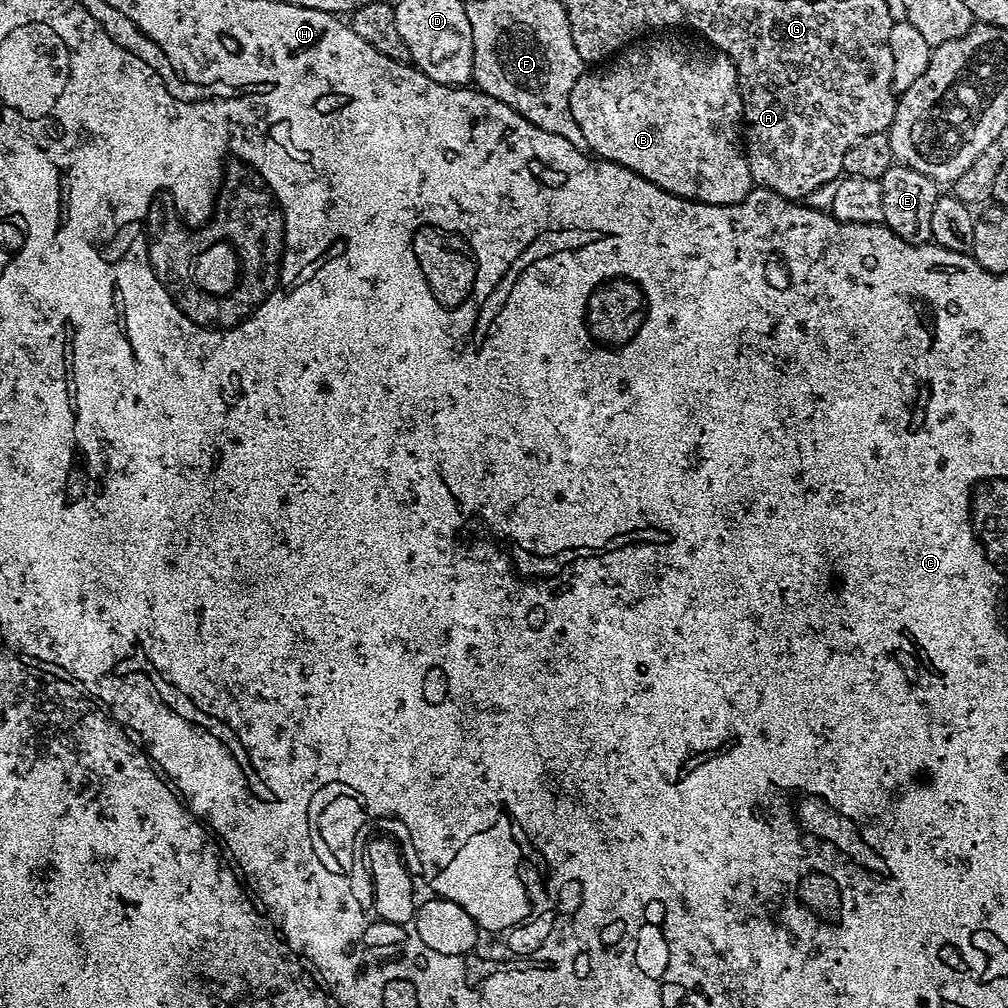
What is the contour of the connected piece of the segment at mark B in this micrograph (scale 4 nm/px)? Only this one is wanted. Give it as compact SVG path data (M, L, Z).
M677 42L665 48L637 47L636 52L628 52L628 56L616 60L612 68L604 68L604 72L595 72L592 76L581 72L570 94L574 122L578 122L578 130L582 130L585 145L599 159L626 166L634 170L634 174L654 182L654 186L687 200L737 204L753 191L754 181L742 147L744 99L740 96L736 67L726 54L707 56L682 45Z

